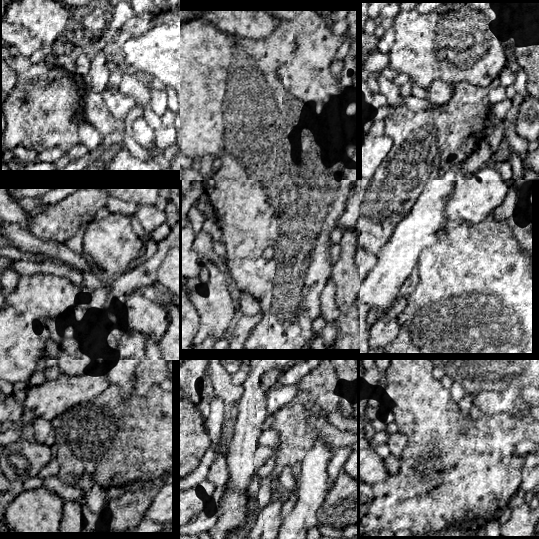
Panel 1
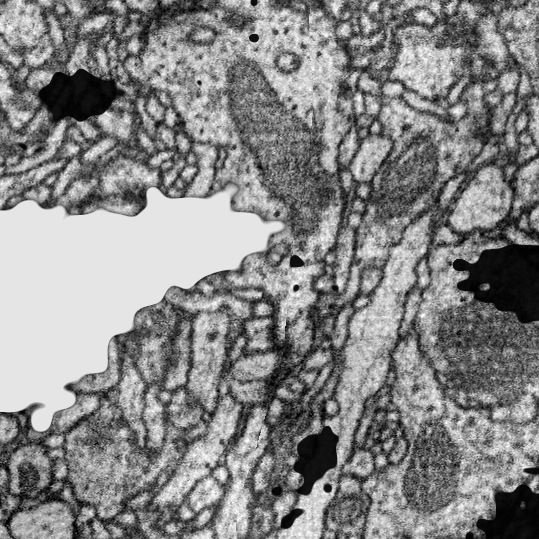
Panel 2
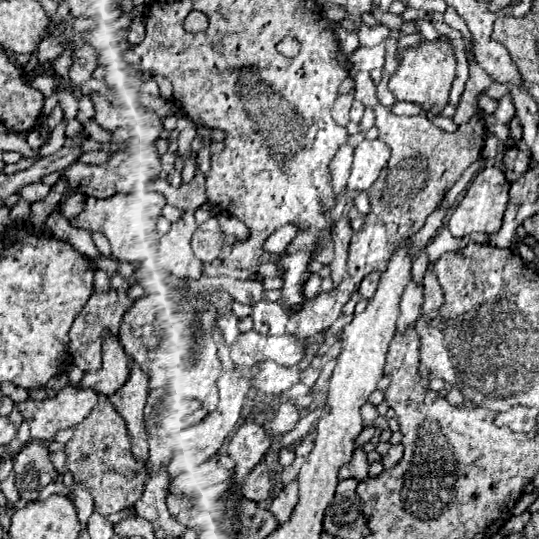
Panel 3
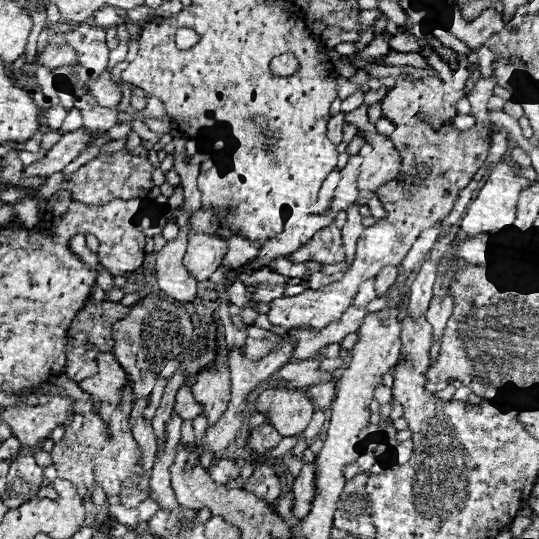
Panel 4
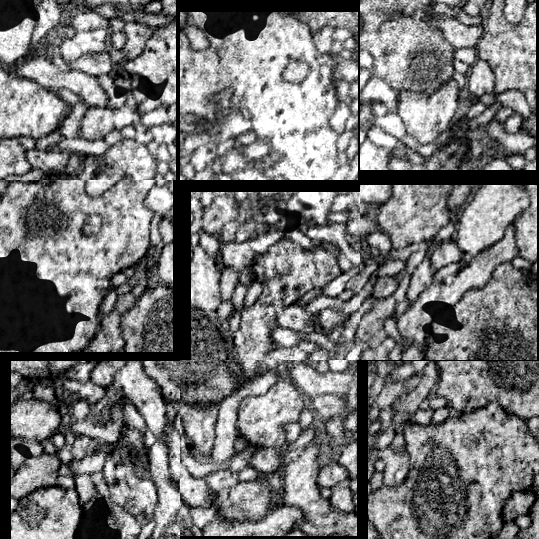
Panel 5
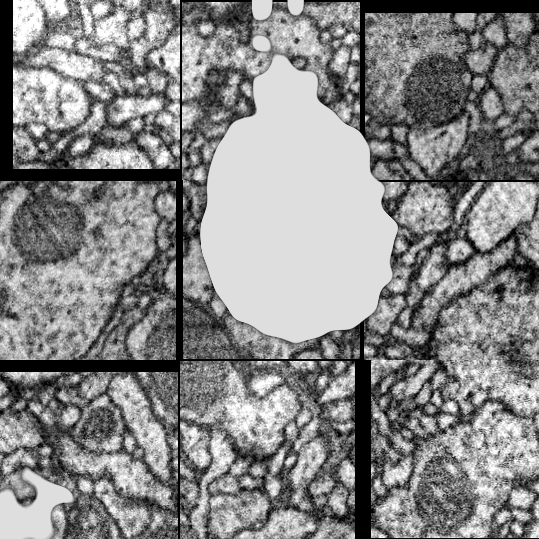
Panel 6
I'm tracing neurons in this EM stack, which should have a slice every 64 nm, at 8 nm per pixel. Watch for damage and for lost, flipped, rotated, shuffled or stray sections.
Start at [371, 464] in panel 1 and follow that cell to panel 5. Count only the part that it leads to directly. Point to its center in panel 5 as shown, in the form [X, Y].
[333, 474]

